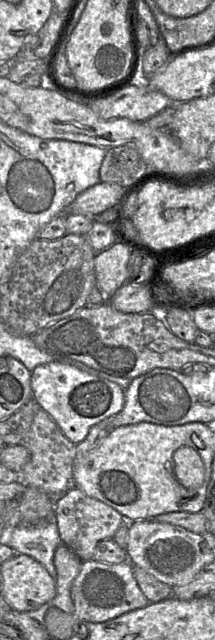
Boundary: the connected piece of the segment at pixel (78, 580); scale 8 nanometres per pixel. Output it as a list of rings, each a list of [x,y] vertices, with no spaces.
[[[94,559],[82,561],[71,586],[71,595],[76,616],[93,623],[105,622],[149,603],[134,577],[133,565],[128,560],[118,564]]]

